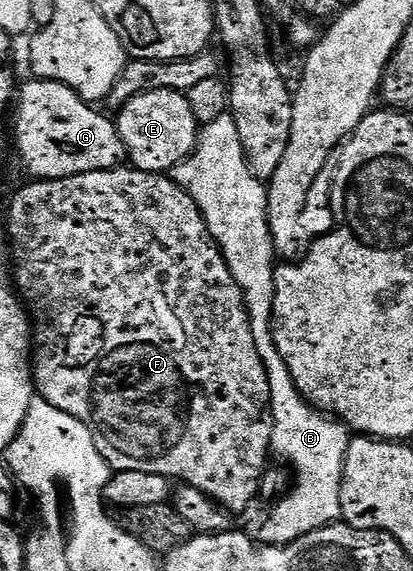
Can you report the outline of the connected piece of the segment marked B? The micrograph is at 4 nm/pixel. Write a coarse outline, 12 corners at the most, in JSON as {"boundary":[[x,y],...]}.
{"boundary":[[237,122],[206,125],[169,173],[243,292],[271,390],[271,451],[295,467],[262,543],[342,517],[352,437],[275,345],[267,184]]}

